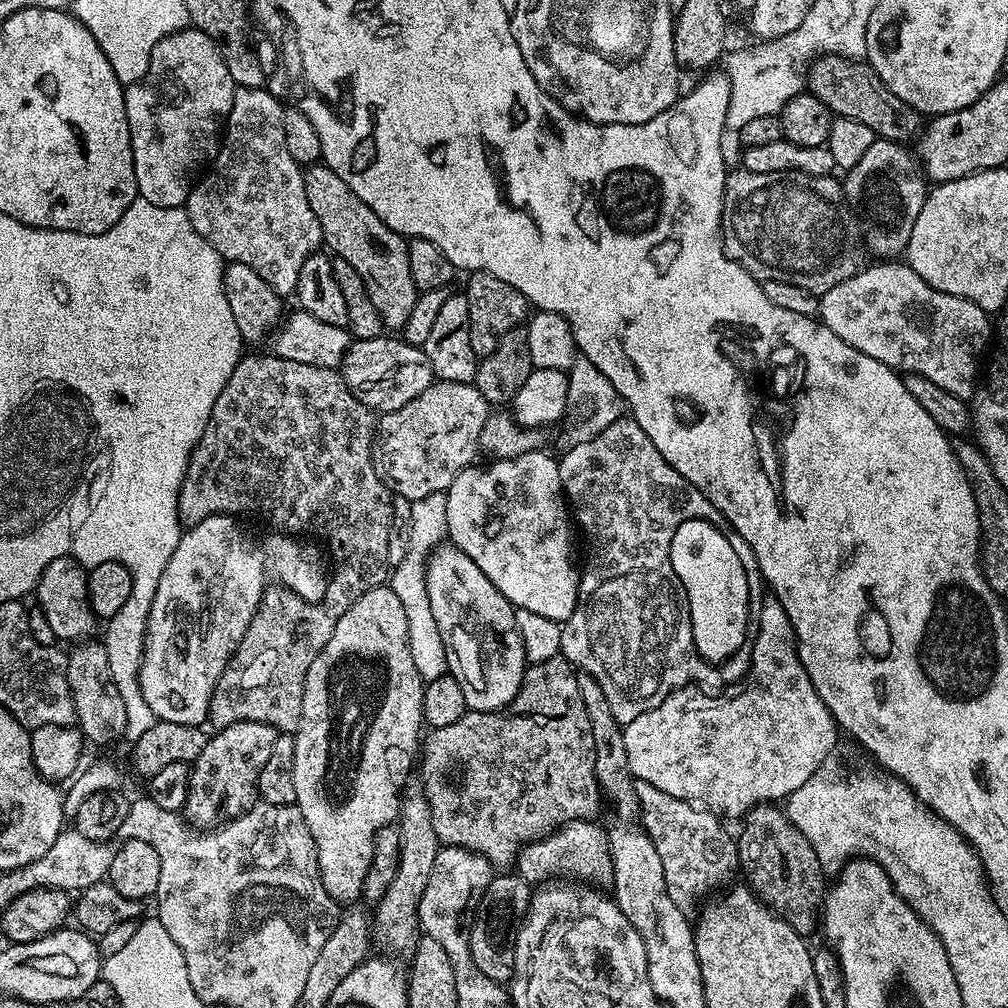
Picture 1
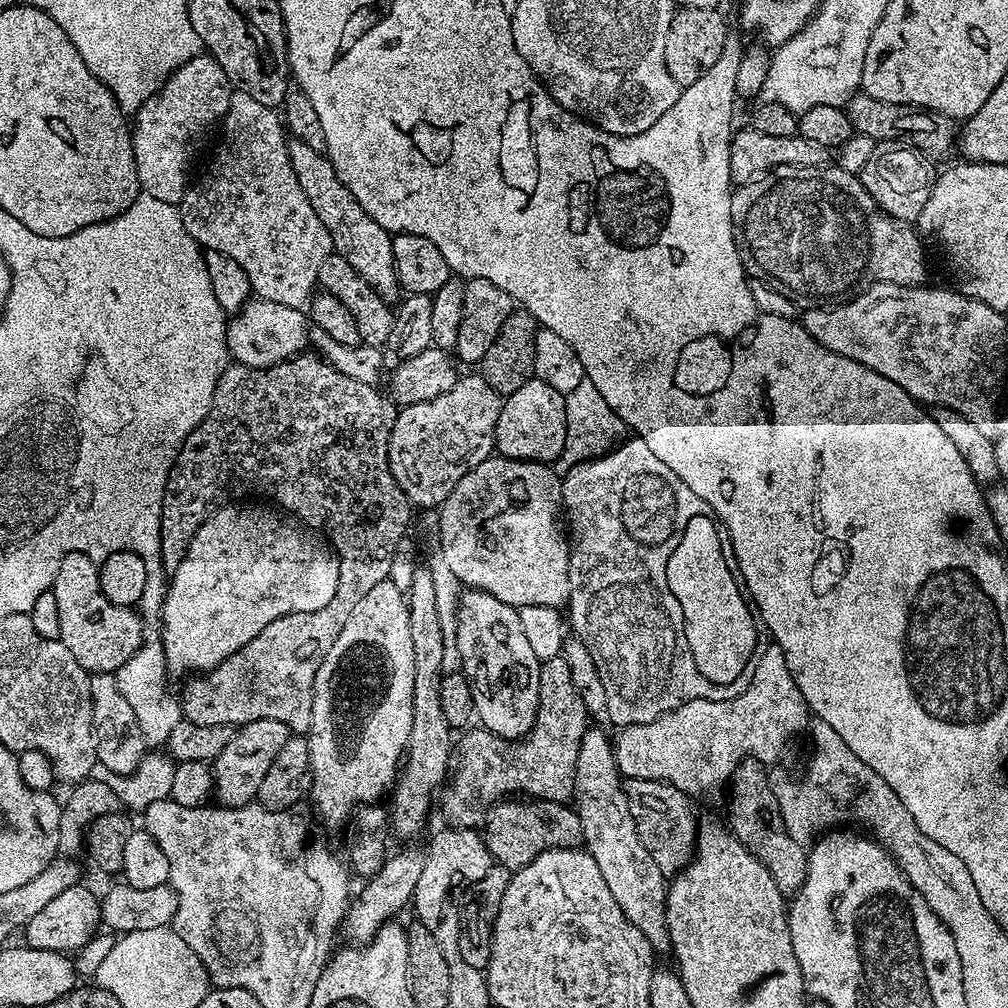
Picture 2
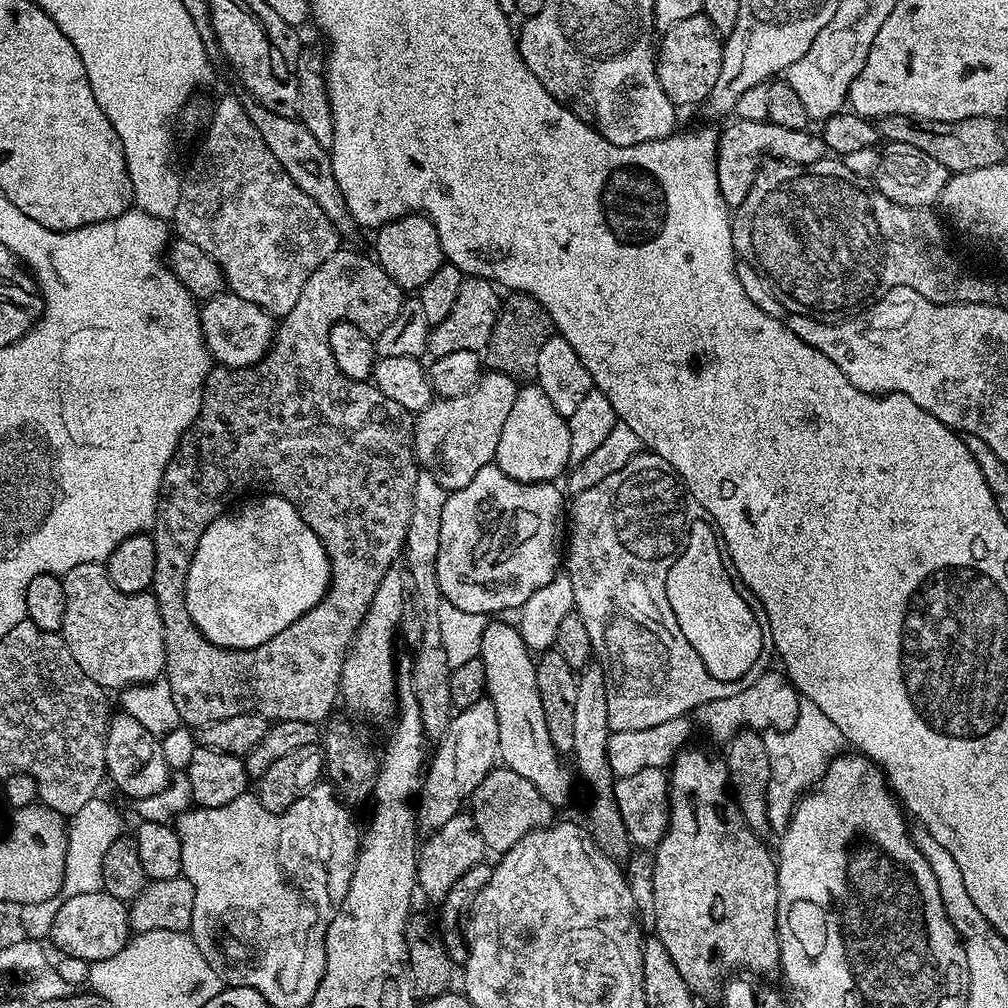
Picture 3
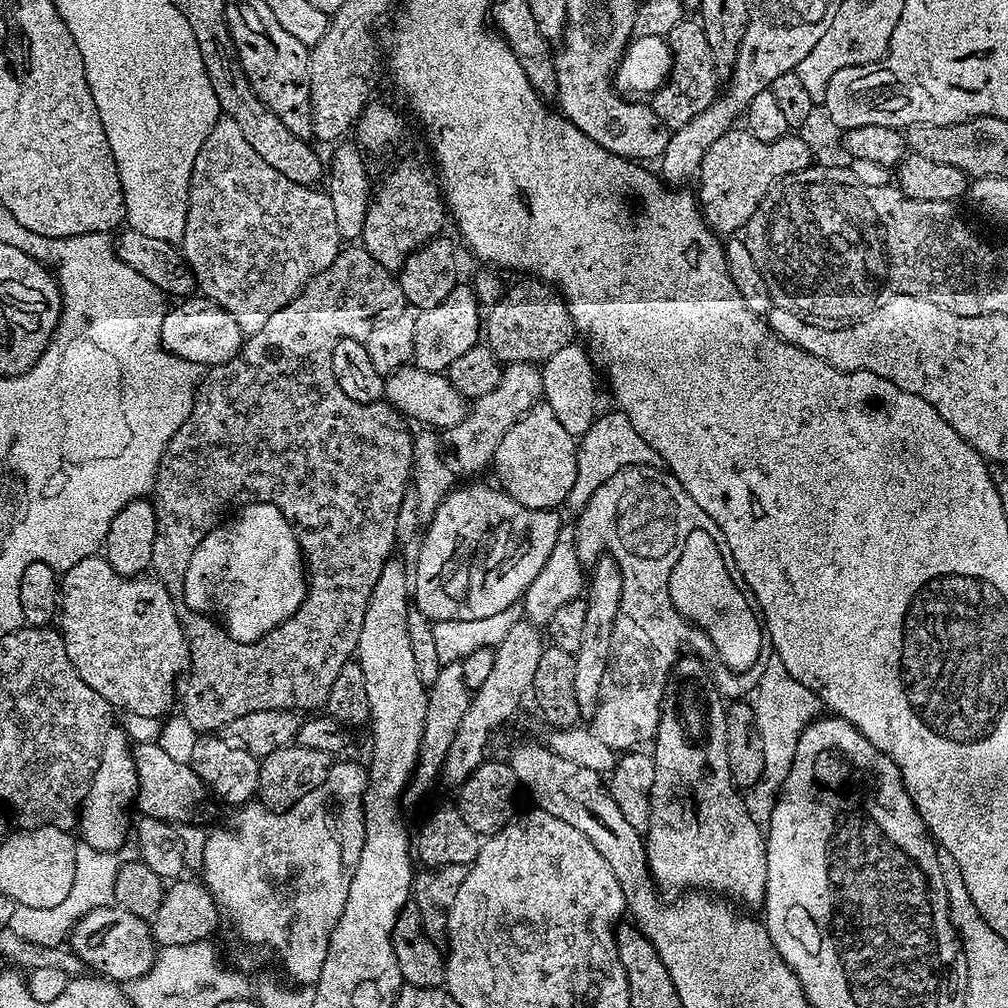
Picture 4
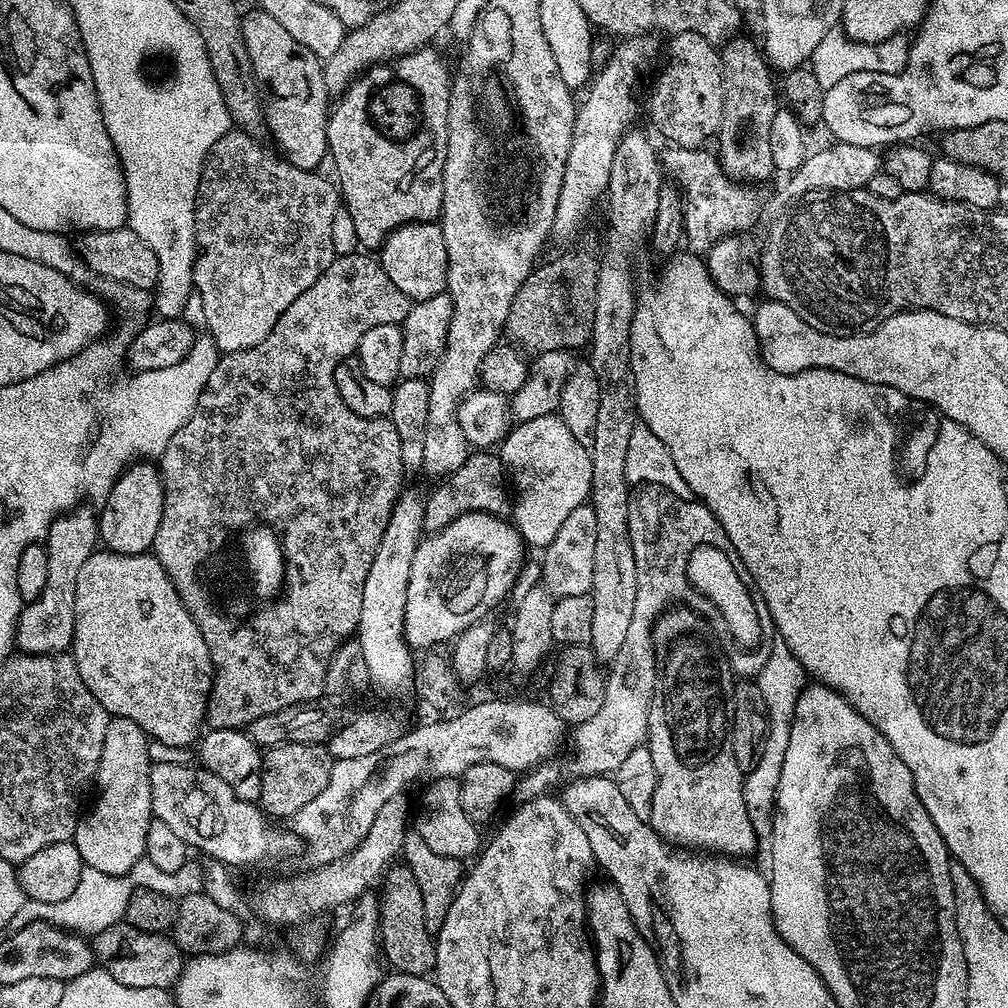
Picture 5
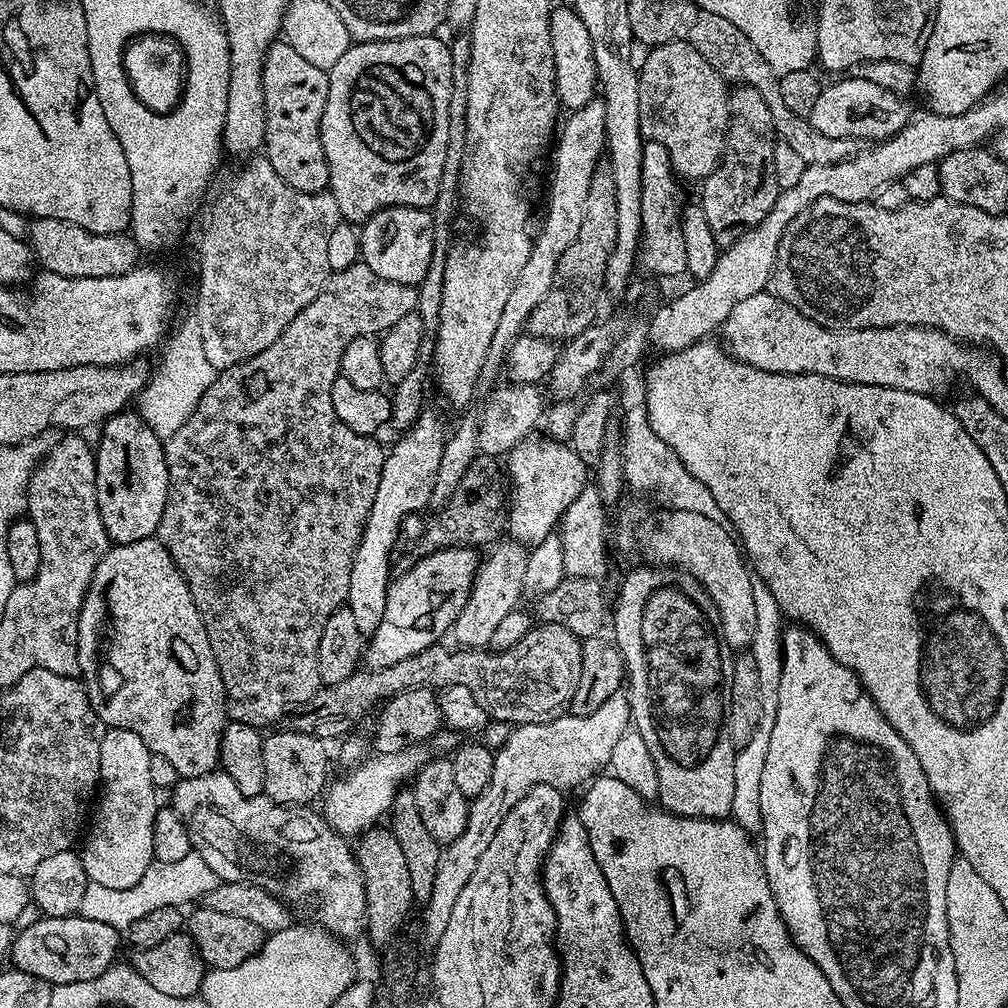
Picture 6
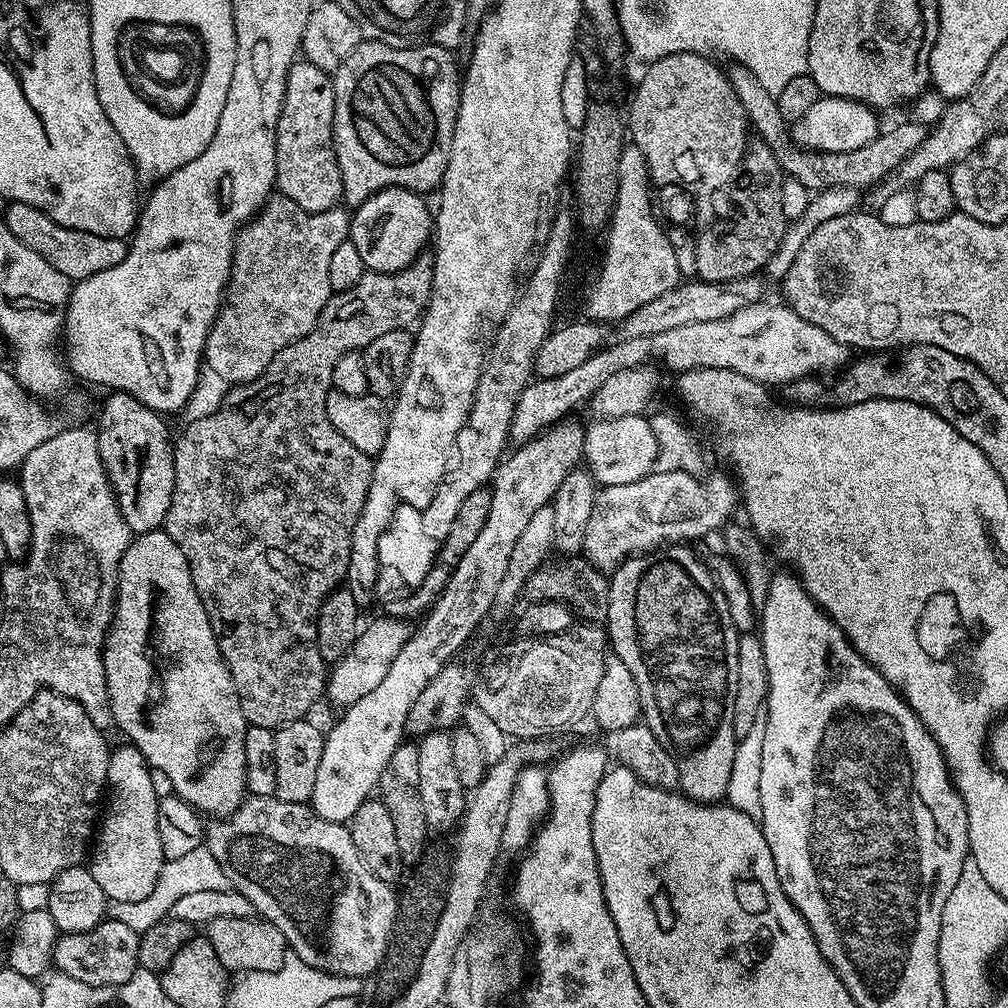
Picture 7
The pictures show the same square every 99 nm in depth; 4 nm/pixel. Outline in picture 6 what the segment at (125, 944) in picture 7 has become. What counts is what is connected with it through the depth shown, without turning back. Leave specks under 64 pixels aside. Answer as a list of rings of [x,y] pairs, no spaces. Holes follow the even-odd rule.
[[[41,915],[30,926],[19,929],[12,941],[10,964],[17,972],[25,972],[46,981],[50,985],[69,984],[70,982],[90,982],[98,978],[98,974],[106,974],[106,970],[117,963],[122,936],[114,926],[106,926],[106,922],[94,922],[94,918],[82,915],[46,916]]]

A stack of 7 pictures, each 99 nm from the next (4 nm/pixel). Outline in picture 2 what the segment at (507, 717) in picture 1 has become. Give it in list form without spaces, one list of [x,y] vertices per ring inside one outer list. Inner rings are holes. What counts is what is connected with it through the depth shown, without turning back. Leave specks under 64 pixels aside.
[[[558,655],[554,658],[543,661],[540,665],[540,709],[536,715],[536,724],[530,729],[530,731],[528,731],[528,734],[524,739],[513,740],[509,743],[509,741],[502,740],[500,737],[495,736],[493,732],[487,732],[483,726],[476,726],[471,730],[465,731],[463,733],[465,736],[462,737],[461,740],[459,737],[458,760],[460,756],[460,773],[457,774],[456,781],[454,781],[452,785],[449,783],[442,792],[442,797],[444,796],[444,816],[448,819],[447,823],[453,828],[479,829],[487,820],[488,813],[492,811],[492,807],[499,804],[500,801],[505,799],[509,794],[523,794],[528,798],[543,798],[545,800],[558,800],[561,802],[571,801],[576,790],[576,787],[574,786],[574,778],[576,777],[576,767],[578,766],[578,752],[582,746],[582,738],[587,734],[589,727],[590,717],[588,711],[586,710],[586,706],[582,706],[582,698],[578,694],[577,688],[574,687],[574,677],[570,674],[570,666],[566,666],[563,655]]]

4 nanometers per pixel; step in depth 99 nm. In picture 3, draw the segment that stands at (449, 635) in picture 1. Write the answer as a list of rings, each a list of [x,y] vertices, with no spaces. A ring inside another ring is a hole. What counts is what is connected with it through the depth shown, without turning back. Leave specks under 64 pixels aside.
[[[496,618],[488,622],[485,632],[482,634],[478,658],[484,667],[486,699],[494,706],[494,714],[498,720],[498,750],[503,767],[514,770],[514,774],[522,774],[522,778],[526,778],[526,782],[534,782],[538,794],[542,794],[542,798],[546,798],[546,802],[550,802],[553,806],[566,803],[568,795],[572,792],[574,772],[571,767],[568,769],[560,765],[561,753],[556,751],[554,742],[550,742],[550,730],[546,730],[542,698],[538,694],[536,660],[533,653],[529,652],[526,642],[522,642],[519,627],[515,623],[507,624],[504,618]]]

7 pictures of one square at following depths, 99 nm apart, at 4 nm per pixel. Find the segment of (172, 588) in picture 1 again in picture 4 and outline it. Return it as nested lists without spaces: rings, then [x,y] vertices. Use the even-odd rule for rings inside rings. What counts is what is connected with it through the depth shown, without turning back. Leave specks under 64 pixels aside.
[[[246,504],[231,518],[225,519],[217,528],[210,530],[210,534],[206,534],[206,538],[202,538],[198,550],[194,550],[194,554],[190,558],[190,566],[186,570],[186,578],[184,579],[183,603],[187,604],[192,611],[199,612],[209,618],[219,617],[222,621],[222,627],[236,639],[236,643],[253,644],[255,640],[261,640],[267,632],[274,630],[282,622],[286,622],[286,618],[293,616],[298,610],[298,606],[304,601],[305,595],[306,557],[300,549],[300,541],[296,538],[295,528],[284,517],[282,510],[278,510],[278,506],[274,506],[273,504]]]

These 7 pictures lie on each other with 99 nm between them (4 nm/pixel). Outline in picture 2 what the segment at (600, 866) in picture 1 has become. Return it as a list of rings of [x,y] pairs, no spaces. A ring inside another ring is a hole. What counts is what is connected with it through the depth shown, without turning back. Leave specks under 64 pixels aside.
[[[505,798],[488,813],[482,826],[482,835],[493,861],[501,868],[515,870],[534,862],[540,852],[577,847],[584,839],[584,827],[580,824],[575,807],[567,803],[543,798],[531,802],[520,798]]]

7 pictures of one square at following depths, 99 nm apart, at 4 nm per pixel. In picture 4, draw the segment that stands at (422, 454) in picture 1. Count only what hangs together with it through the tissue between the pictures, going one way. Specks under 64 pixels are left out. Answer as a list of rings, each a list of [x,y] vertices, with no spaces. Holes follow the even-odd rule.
[[[506,364],[503,365],[503,369],[504,373],[498,386],[494,386],[490,394],[482,394],[482,398],[471,401],[462,422],[447,429],[446,440],[448,436],[449,442],[452,443],[450,456],[461,473],[480,472],[484,467],[487,469],[493,463],[495,451],[507,431],[536,404],[541,403],[544,386],[541,369],[537,365]]]

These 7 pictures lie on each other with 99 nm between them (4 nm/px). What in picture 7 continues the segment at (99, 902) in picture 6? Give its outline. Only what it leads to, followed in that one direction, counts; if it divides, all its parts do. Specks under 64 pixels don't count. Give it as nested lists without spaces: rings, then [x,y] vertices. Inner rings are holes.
[[[201,846],[190,850],[190,854],[185,854],[183,858],[165,860],[162,870],[158,874],[158,882],[154,882],[154,890],[150,890],[150,894],[146,894],[146,898],[142,898],[142,902],[113,903],[110,908],[110,916],[111,919],[118,922],[126,922],[126,926],[130,926],[130,930],[141,933],[150,930],[150,926],[165,919],[178,898],[185,897],[186,894],[201,892],[201,890],[226,891],[229,888],[226,874],[222,874],[222,866],[218,866],[214,854],[210,854],[210,850],[206,846]]]

